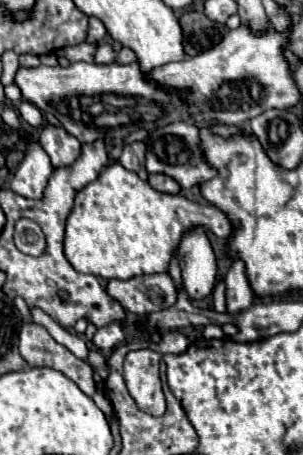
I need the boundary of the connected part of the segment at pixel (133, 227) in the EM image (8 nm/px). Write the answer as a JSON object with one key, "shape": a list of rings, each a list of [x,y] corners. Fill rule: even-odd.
{"shape":[[[119,161],[107,165],[101,175],[83,187],[67,217],[65,257],[81,271],[103,279],[129,279],[143,273],[167,271],[169,259],[181,241],[181,231],[189,223],[201,223],[215,235],[229,239],[237,225],[231,223],[225,211],[215,205],[197,205],[183,195],[155,191],[135,171],[121,167]]]}

